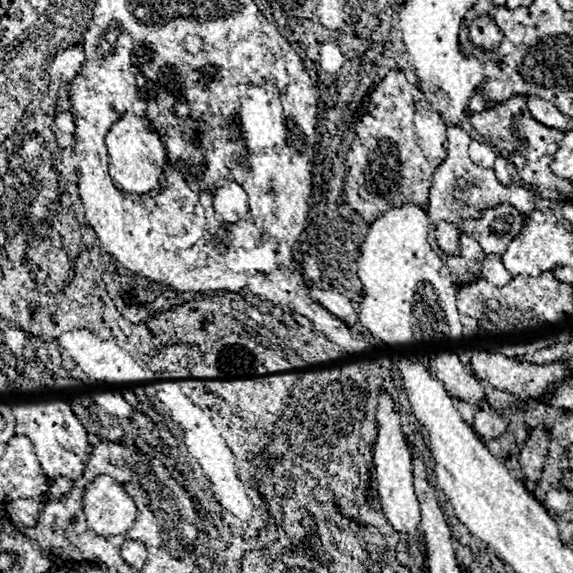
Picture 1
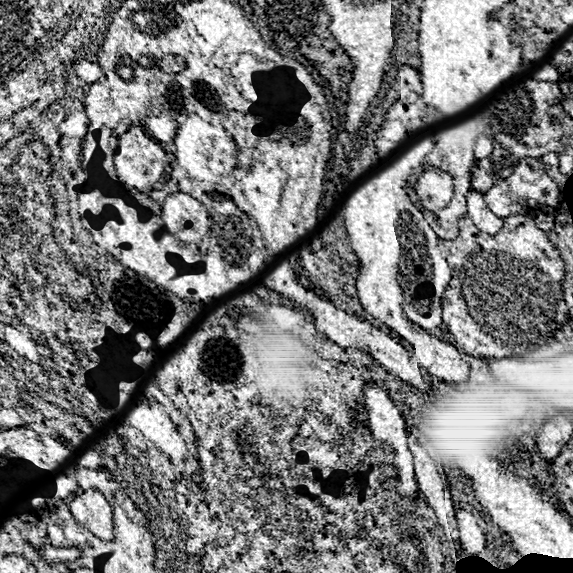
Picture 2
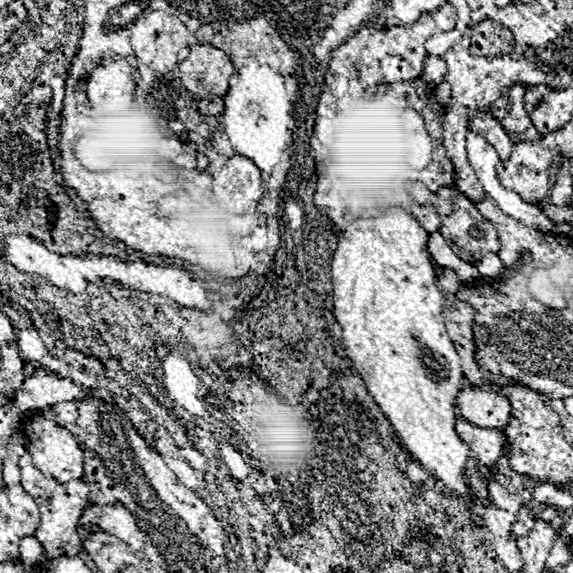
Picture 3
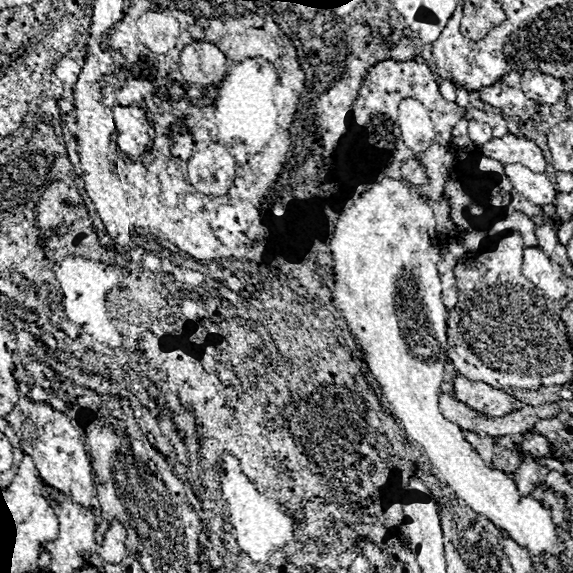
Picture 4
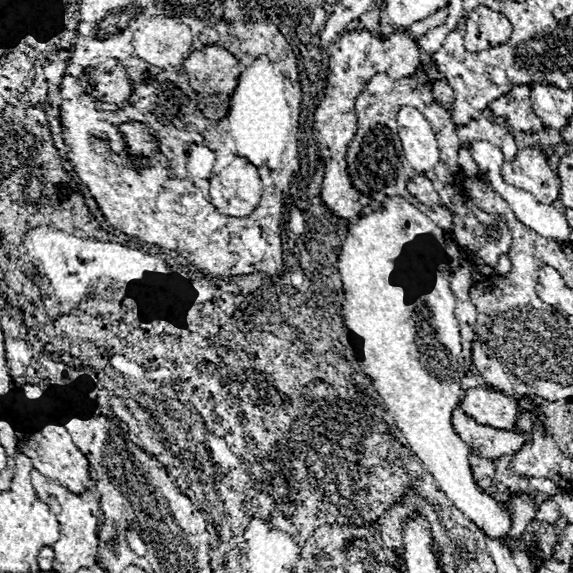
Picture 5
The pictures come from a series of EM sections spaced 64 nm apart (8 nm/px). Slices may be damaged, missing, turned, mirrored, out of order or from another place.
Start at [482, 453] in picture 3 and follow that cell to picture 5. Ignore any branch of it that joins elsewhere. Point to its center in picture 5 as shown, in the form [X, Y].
[487, 443]

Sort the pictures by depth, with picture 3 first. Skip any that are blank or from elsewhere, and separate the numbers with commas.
3, 5, 4, 1, 2

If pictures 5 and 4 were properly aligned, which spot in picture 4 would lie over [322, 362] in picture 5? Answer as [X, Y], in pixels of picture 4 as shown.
[318, 346]

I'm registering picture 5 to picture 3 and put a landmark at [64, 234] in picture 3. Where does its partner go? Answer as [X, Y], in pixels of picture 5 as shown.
[73, 217]

